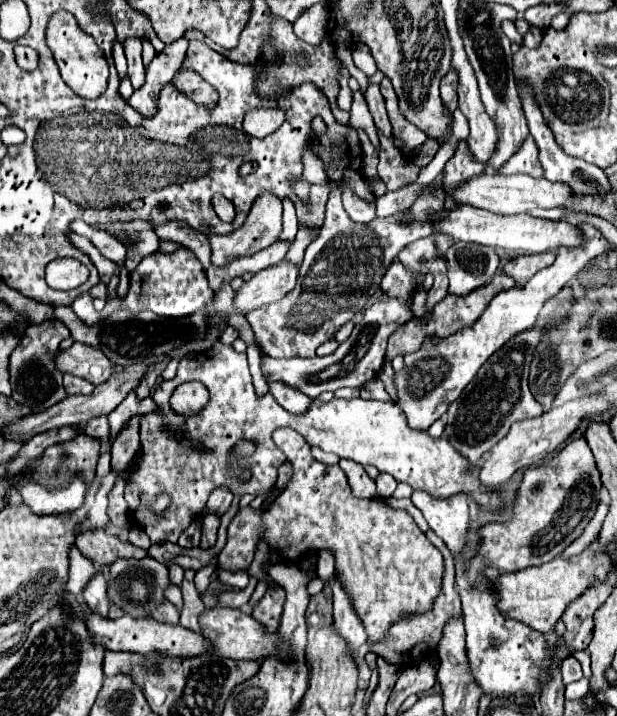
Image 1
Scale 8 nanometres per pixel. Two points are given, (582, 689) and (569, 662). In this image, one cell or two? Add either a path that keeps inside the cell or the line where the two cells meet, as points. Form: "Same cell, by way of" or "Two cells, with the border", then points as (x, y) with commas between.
Two cells, with the border (565, 686), (569, 685), (570, 683), (573, 683), (574, 681), (579, 681), (583, 677)

